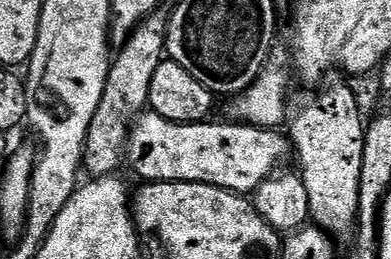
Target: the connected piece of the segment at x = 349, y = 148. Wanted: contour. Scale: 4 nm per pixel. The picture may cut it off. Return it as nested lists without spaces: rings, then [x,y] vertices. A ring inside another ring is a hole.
[[[346,85],[326,89],[311,105],[306,105],[289,122],[288,136],[293,152],[298,153],[298,165],[304,187],[308,187],[310,221],[320,226],[335,242],[353,242],[358,227],[358,208],[360,207],[360,166],[364,163],[364,139],[366,125],[362,121],[362,109],[358,97]]]

